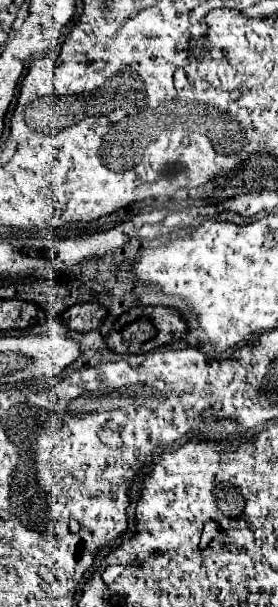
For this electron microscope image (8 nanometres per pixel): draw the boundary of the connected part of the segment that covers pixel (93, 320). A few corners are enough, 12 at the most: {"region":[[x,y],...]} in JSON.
{"region":[[81,303],[63,313],[63,323],[77,333],[97,329],[105,309]]}

